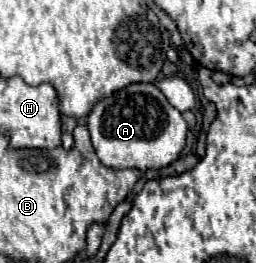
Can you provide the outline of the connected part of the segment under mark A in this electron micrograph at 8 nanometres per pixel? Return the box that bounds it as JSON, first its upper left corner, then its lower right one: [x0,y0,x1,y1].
[88,84,186,170]

